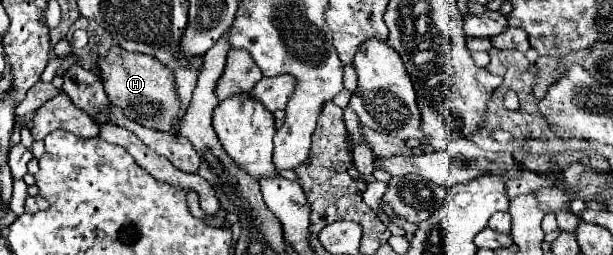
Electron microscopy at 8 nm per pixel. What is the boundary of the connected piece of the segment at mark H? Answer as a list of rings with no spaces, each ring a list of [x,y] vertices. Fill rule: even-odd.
[[[112,46],[104,58],[98,60],[98,74],[104,80],[104,90],[112,104],[120,106],[126,118],[162,132],[174,132],[172,116],[180,112],[180,100],[176,96],[176,80],[172,70],[160,60],[146,54],[132,54],[120,46]]]

